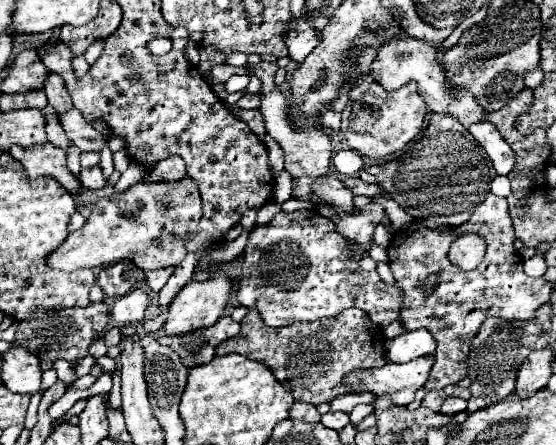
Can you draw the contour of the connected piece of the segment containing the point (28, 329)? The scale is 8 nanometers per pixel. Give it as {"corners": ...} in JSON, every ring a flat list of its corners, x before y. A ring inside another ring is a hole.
{"corners":[[91,302,87,308,53,308,53,312,37,312,37,308,33,308,33,316,17,324,17,342,41,360,41,370,51,370,55,360,67,360,73,366,77,366,81,358,89,354,89,346,101,336,107,322,109,322,109,306,105,302]]}

